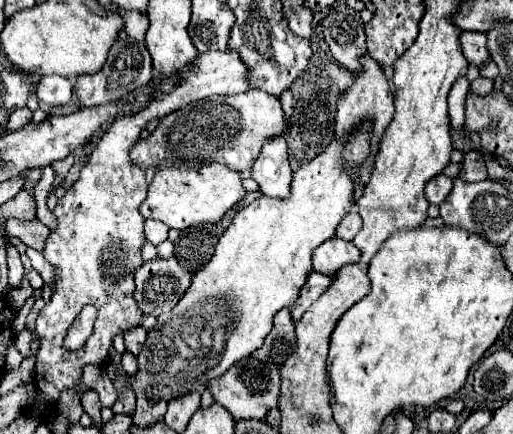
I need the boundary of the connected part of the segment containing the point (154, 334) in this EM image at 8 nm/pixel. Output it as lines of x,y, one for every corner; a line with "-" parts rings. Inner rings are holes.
366,120
350,136
344,136
344,140
334,138
312,162
294,170
288,198
278,200
260,196
234,216
232,224
220,236
210,262
194,274
190,288
174,306
174,310
160,314
156,328
148,330
148,340
138,356
140,372
132,382
134,392
172,400
192,390
204,390
208,380
222,376
236,360
262,346
262,340
272,330
274,314
296,302
300,288
312,270
312,250
332,238
340,220
350,212
354,204
352,172
368,158
370,132
372,124

